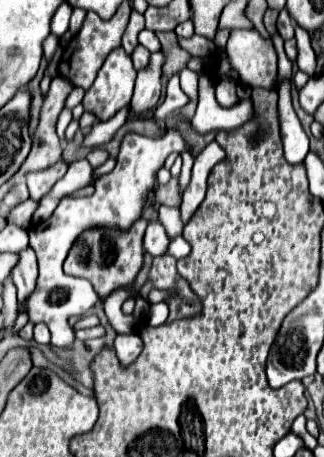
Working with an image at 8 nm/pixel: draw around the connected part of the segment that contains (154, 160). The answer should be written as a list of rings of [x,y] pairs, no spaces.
[[[175,124],[167,126],[167,132],[163,138],[149,138],[143,134],[129,132],[121,140],[121,150],[117,156],[115,170],[101,176],[99,182],[95,182],[95,192],[91,196],[61,200],[61,204],[55,208],[51,218],[47,218],[41,224],[33,224],[29,228],[29,246],[37,254],[39,278],[37,278],[35,290],[27,296],[23,304],[17,306],[17,312],[25,312],[29,316],[29,322],[33,324],[37,322],[47,324],[51,330],[51,344],[55,348],[67,348],[69,343],[75,340],[69,318],[83,316],[99,300],[89,280],[73,278],[63,272],[63,260],[69,248],[73,246],[73,240],[79,236],[79,232],[93,226],[107,226],[107,228],[121,228],[121,230],[129,228],[137,218],[141,218],[145,198],[153,190],[157,170],[163,166],[169,152],[173,150],[191,152],[191,148],[193,146],[185,140],[181,130],[175,128]]]

